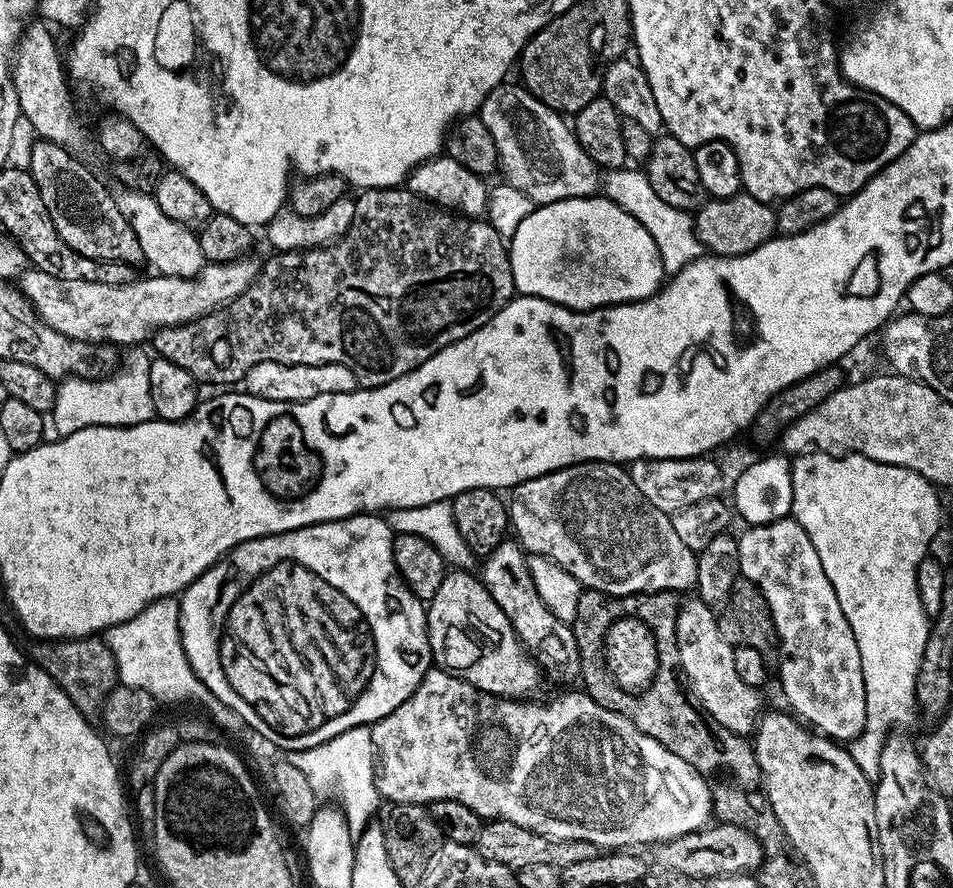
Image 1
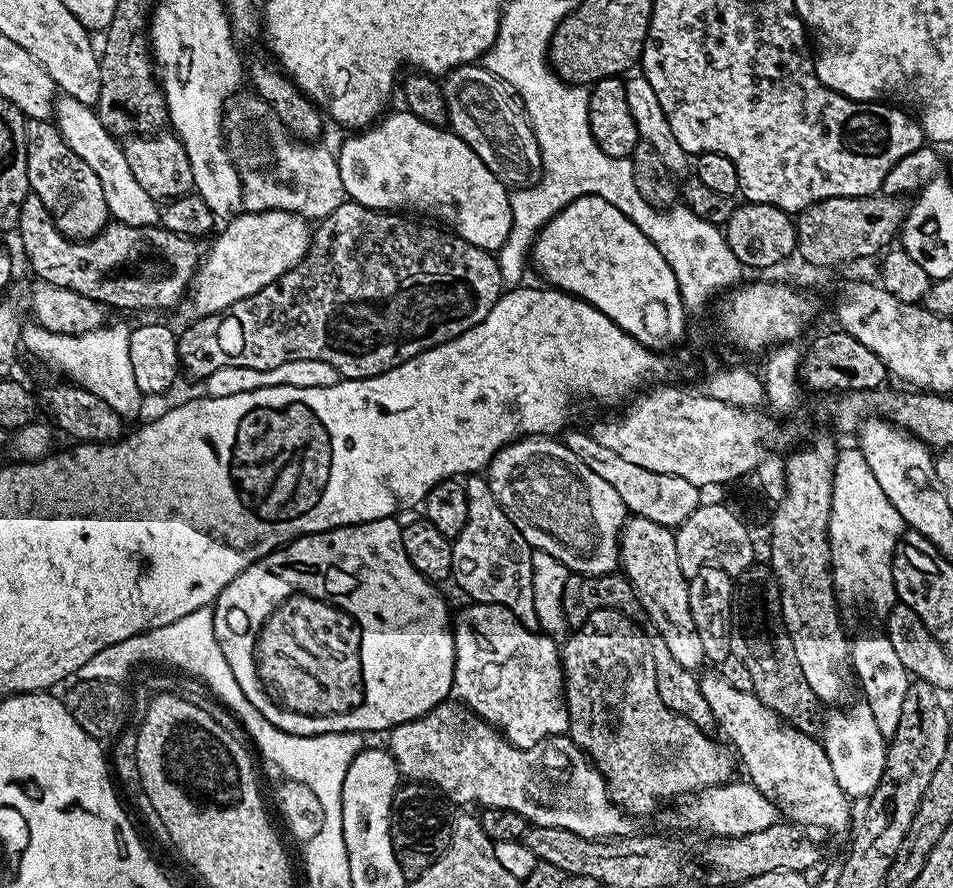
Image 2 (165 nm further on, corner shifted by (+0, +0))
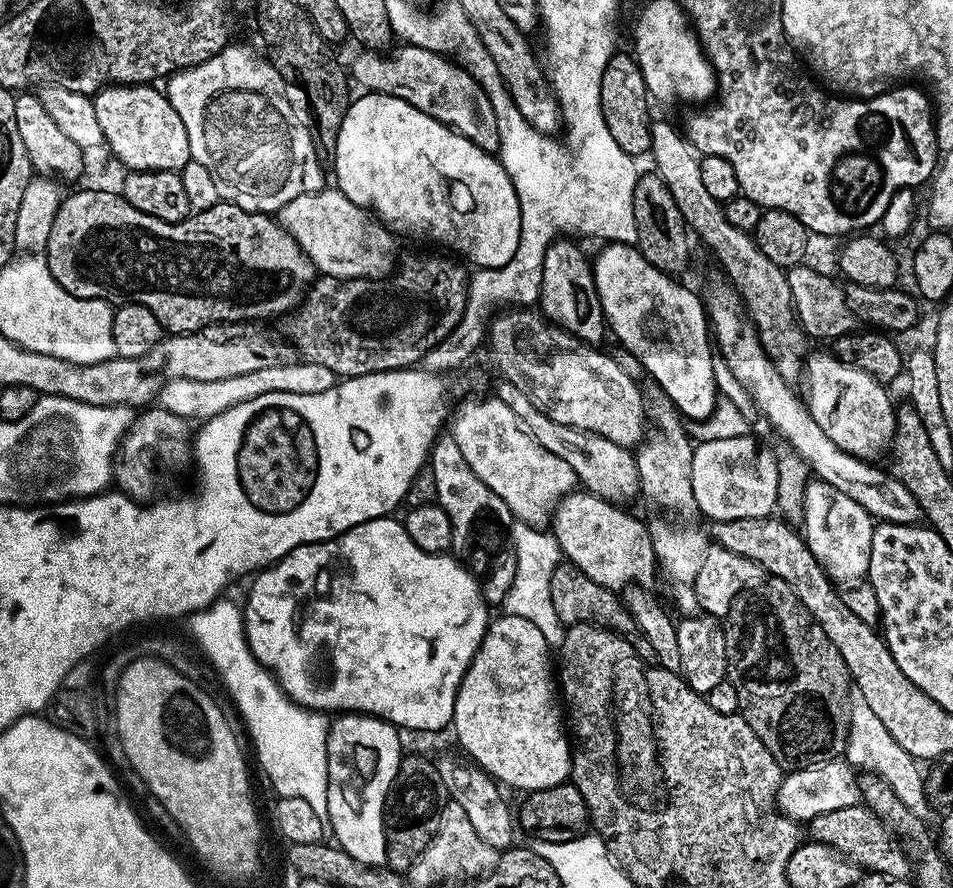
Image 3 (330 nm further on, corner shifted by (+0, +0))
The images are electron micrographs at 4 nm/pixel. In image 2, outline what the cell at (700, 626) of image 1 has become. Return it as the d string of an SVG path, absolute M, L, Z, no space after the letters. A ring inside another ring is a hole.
M632 516L618 537L620 564L623 575L636 591L643 615L648 615L647 623L658 630L662 642L666 642L670 654L674 654L681 666L696 670L699 664L705 663L704 651L694 626L694 618L690 614L689 579L683 576L678 566L675 536L673 529L663 528L658 522Z

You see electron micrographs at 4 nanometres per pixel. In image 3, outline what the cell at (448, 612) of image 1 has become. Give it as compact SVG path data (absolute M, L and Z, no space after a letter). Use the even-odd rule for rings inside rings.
M507 614L489 623L486 634L466 670L454 702L451 727L456 728L456 740L465 748L467 759L484 769L501 785L509 784L520 794L546 790L565 783L572 770L572 748L566 731L566 712L554 675L554 656L538 626Z

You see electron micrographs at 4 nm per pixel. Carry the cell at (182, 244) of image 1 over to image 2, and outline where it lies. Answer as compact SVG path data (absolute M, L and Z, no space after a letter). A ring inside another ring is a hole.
M64 94L55 101L54 116L66 146L70 146L70 150L74 150L74 154L78 154L78 158L82 158L82 162L86 162L86 166L98 174L98 182L102 182L102 194L106 194L109 217L115 223L139 228L159 225L161 205L150 194L146 194L146 190L142 190L138 178L134 178L130 171L130 162L126 162L121 141L111 136L106 126L102 126L95 111Z

